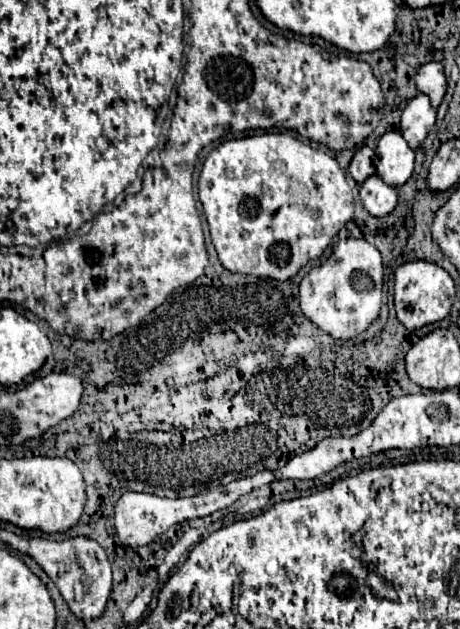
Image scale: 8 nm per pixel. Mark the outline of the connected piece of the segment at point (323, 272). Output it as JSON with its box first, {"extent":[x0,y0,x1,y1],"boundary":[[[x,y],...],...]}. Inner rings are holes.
{"extent":[300,239,382,339],"boundary":[[[340,239],[332,255],[318,267],[312,267],[300,281],[302,313],[334,339],[350,339],[378,317],[382,305],[382,257],[378,249],[364,239]]]}

